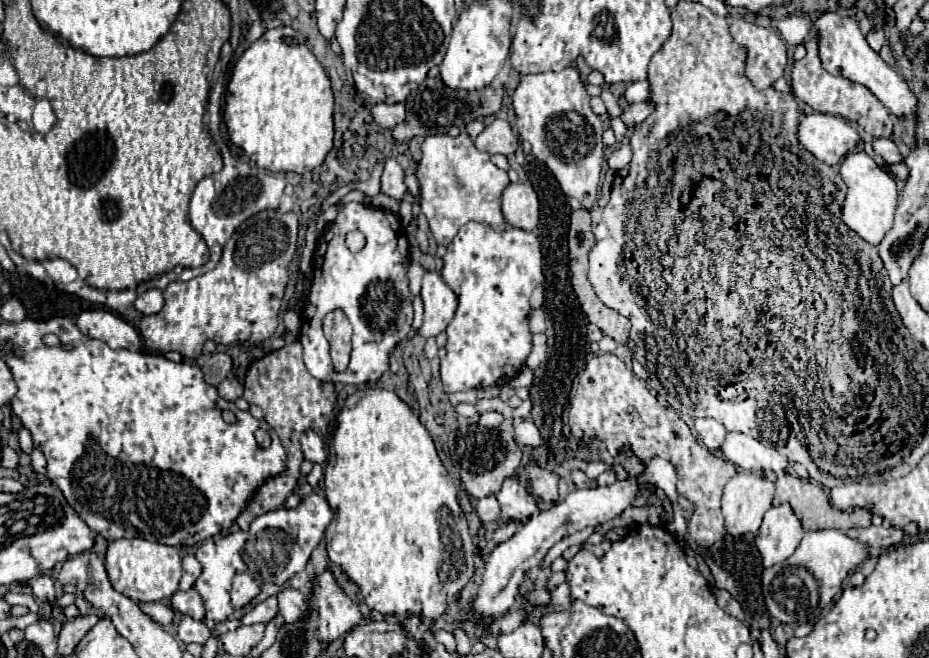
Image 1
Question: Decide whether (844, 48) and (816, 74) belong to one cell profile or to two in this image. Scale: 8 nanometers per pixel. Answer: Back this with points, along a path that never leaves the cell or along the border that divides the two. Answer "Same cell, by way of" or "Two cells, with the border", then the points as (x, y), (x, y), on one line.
Two cells, with the border (816, 37), (818, 37), (819, 58), (823, 68), (829, 74), (842, 76), (847, 78), (847, 80), (851, 80), (851, 82), (862, 84), (875, 95)

